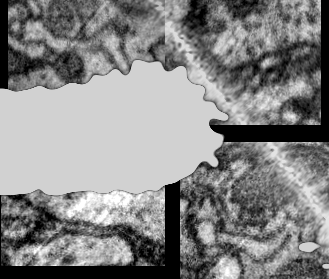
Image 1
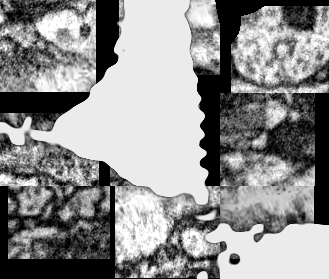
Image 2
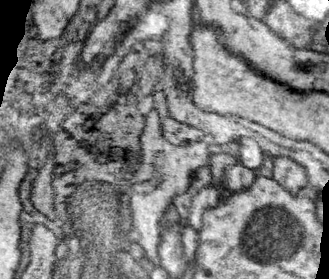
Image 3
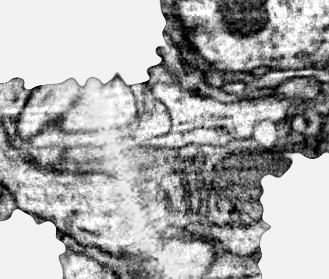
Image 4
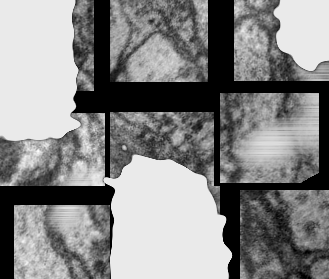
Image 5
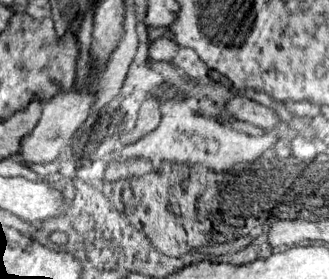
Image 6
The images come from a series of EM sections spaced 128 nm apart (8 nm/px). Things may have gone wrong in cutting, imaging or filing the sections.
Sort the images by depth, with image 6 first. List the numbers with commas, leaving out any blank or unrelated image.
6, 3, 4, 1, 5, 2

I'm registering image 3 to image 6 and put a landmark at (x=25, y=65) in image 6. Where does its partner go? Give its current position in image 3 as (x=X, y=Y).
(x=276, y=19)

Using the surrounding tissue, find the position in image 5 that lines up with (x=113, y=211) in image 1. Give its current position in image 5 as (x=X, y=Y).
(x=53, y=260)

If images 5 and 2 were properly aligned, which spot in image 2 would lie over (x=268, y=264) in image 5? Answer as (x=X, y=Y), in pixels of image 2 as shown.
(x=241, y=130)

